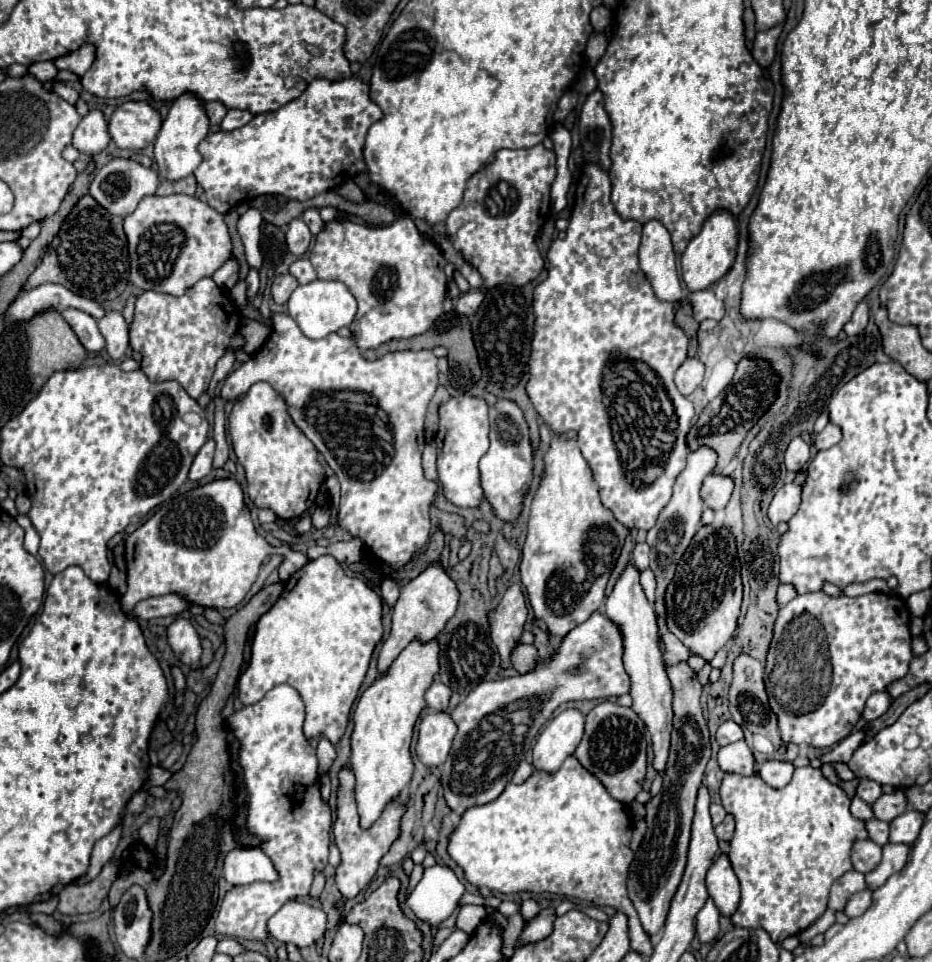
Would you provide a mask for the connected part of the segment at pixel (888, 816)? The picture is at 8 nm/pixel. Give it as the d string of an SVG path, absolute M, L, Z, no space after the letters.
M897 790L895 794L883 794L873 806L873 816L877 820L883 820L883 822L891 822L895 816L903 814L907 810L907 800L905 800L905 794L901 790Z

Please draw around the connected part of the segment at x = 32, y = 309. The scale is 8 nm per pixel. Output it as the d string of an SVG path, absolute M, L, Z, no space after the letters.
M43 284L29 292L21 292L17 296L17 300L11 304L11 308L7 310L5 320L7 322L31 320L35 314L39 314L47 308L55 308L59 312L63 312L65 308L77 308L81 312L87 312L95 320L105 316L105 308L101 304L97 304L95 300L87 300L87 298L63 288L63 284Z

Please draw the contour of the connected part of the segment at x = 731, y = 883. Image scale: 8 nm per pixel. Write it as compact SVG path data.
M719 856L707 872L707 890L719 908L721 916L733 916L739 906L739 880L731 868L729 858Z

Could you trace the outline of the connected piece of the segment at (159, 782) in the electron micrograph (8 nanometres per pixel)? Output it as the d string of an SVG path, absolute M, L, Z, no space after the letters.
M151 766L149 768L149 776L147 776L147 782L143 784L141 790L149 790L151 786L165 786L165 782L169 780L169 772L163 770L163 768L157 768L157 766Z

